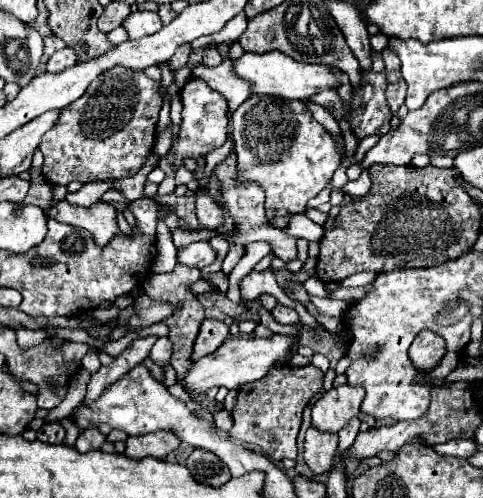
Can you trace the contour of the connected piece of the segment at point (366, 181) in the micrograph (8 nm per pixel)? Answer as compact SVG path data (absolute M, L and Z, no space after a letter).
M364 170L355 181L348 181L341 189L345 194L353 197L360 197L367 194L371 188L371 180L368 170Z

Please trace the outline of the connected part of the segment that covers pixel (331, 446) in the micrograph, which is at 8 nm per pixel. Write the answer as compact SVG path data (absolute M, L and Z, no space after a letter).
M310 426L306 430L306 442L304 442L304 460L308 468L314 474L324 474L332 468L332 458L338 446L338 436L314 430Z

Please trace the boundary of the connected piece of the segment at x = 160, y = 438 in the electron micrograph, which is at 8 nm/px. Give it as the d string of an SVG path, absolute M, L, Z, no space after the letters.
M156 430L144 436L128 436L124 456L138 458L138 460L146 456L166 458L166 454L170 454L178 446L180 446L180 438L176 438L172 430Z

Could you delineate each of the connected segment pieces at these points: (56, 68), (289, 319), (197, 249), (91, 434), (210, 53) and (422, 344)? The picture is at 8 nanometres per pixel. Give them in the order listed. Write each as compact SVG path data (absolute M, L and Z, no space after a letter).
M62 48L62 50L58 50L56 54L52 54L50 56L50 60L48 60L48 64L46 64L46 70L48 72L60 72L60 70L66 70L68 66L74 66L76 64L76 54L74 54L74 50L72 48Z
M278 304L274 310L272 310L272 316L276 318L276 322L280 322L280 324L298 324L298 314L296 314L296 310L292 310L292 308L286 308L286 306L282 306L282 304Z
M196 242L190 244L188 248L184 248L182 252L178 252L178 262L186 264L186 266L196 266L196 268L204 268L210 266L212 262L216 262L216 250L210 246L210 242Z
M86 428L80 432L78 440L76 440L76 450L78 452L90 452L90 450L98 450L102 444L106 442L106 436L100 434L98 428Z
M208 46L208 48L204 48L204 52L202 52L202 62L206 64L206 66L218 66L220 62L222 62L222 56L218 54L218 50L216 48L212 48L212 46Z
M422 330L410 346L410 360L418 370L428 372L440 364L440 358L444 358L444 350L444 338L440 338L432 330Z

